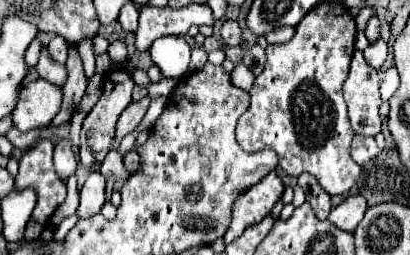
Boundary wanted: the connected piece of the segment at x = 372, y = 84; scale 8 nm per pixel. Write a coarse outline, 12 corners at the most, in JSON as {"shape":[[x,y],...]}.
{"shape":[[355,50],[343,96],[359,136],[381,132],[381,72]]}

